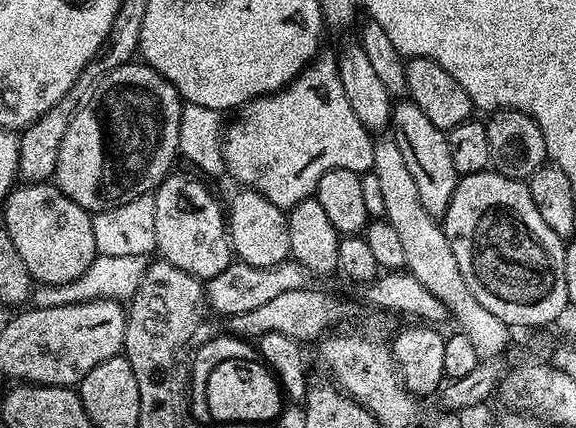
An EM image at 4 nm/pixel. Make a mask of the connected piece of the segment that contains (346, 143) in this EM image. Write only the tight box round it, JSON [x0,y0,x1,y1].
[223,55,374,210]

